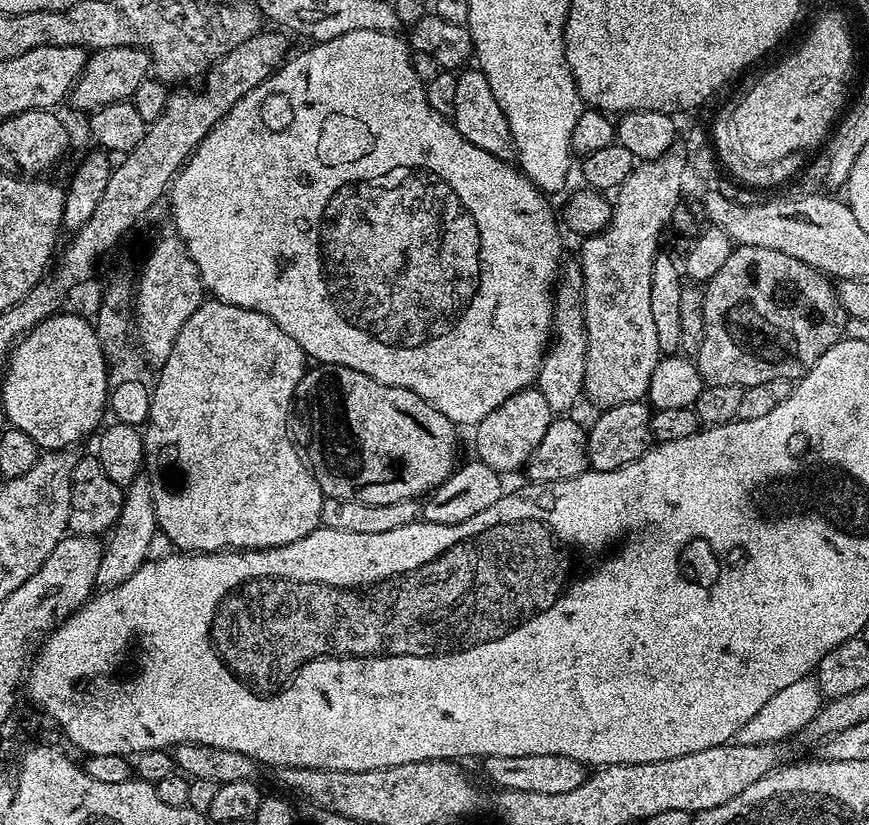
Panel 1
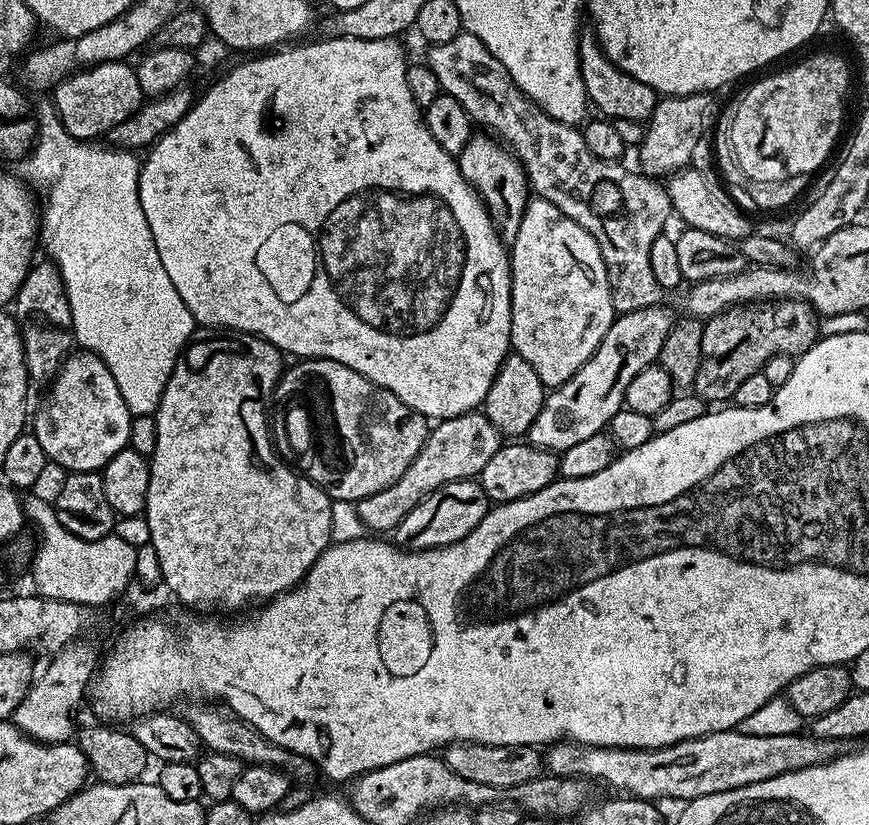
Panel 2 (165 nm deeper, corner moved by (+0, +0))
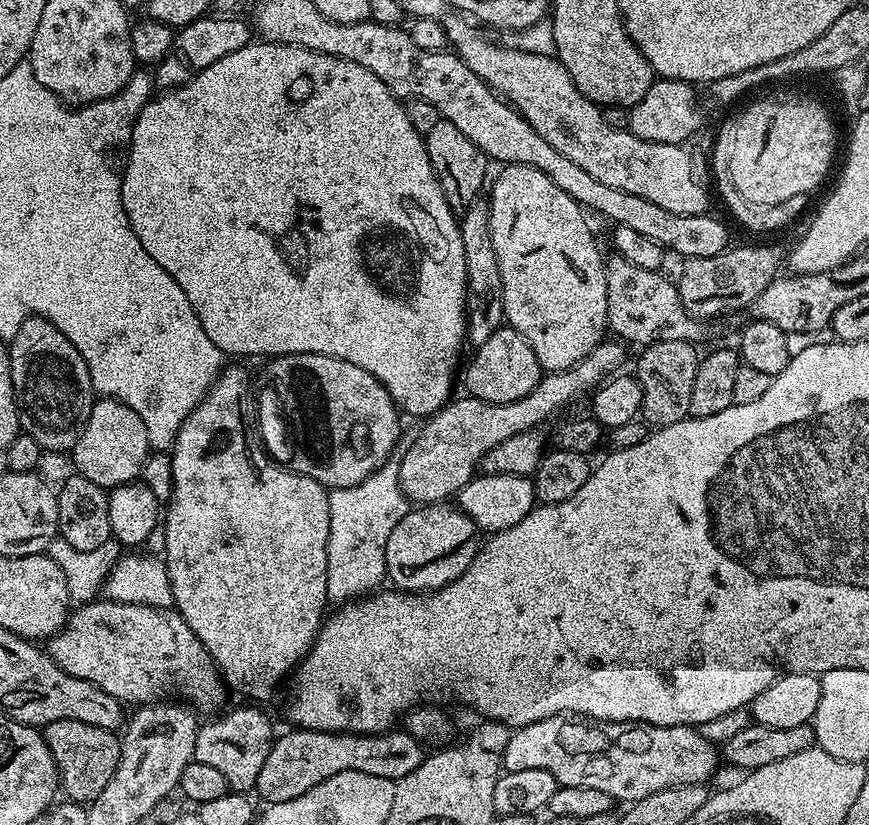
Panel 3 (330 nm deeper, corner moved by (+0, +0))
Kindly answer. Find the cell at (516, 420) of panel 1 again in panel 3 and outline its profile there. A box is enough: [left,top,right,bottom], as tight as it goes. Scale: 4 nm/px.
[462,326,542,404]

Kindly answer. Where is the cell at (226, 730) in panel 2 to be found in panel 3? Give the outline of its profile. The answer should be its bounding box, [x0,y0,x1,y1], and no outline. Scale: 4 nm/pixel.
[46,598,225,714]

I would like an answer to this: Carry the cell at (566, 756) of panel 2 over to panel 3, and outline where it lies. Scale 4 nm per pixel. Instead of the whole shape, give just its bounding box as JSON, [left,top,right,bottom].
[502,714,718,802]

